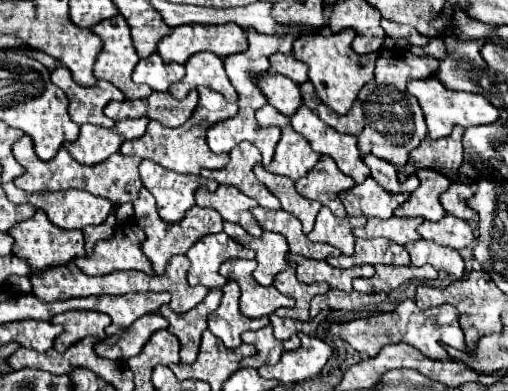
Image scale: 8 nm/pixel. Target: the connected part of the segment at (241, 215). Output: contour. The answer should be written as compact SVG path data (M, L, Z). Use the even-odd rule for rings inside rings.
M219 185L217 191L209 191L207 187L201 187L197 189L195 199L197 199L197 205L201 207L217 209L225 221L239 223L249 235L259 237L263 233L263 229L251 215L251 209L257 207L257 201L241 193L237 187Z

